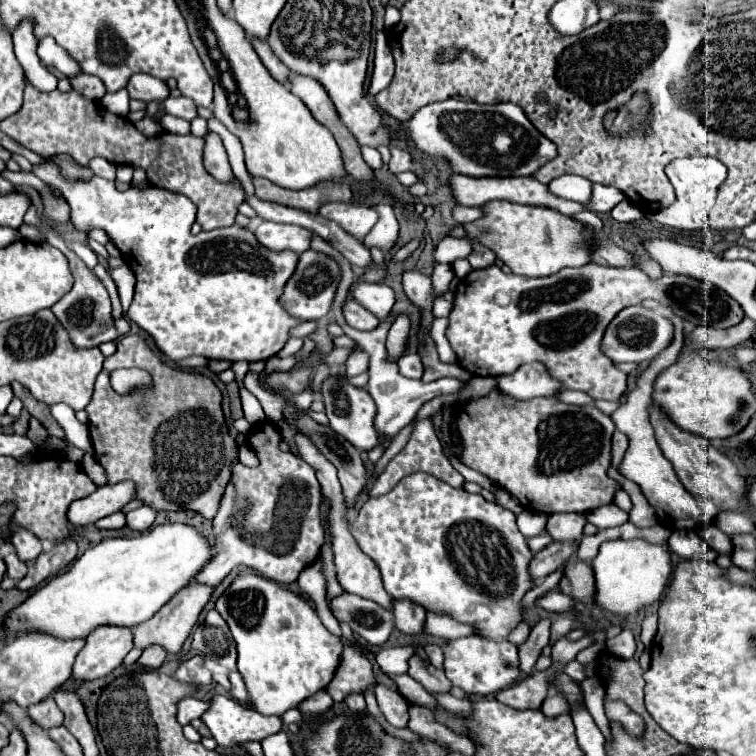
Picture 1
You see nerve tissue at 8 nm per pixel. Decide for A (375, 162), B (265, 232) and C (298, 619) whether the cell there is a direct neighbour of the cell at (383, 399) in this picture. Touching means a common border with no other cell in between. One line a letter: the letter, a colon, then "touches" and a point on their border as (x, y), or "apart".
A: apart
B: touches (311, 240)
C: apart

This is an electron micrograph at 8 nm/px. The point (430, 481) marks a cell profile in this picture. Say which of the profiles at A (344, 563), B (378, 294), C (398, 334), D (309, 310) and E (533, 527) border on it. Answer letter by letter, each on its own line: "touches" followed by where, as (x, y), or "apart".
A: touches (372, 559)
B: apart
C: apart
D: apart
E: touches (519, 529)

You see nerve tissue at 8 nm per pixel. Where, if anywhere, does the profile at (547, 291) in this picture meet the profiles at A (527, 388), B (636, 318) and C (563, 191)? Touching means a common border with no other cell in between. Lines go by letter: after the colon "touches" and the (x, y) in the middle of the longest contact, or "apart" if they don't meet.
A: touches (533, 361)
B: touches (608, 326)
C: apart

